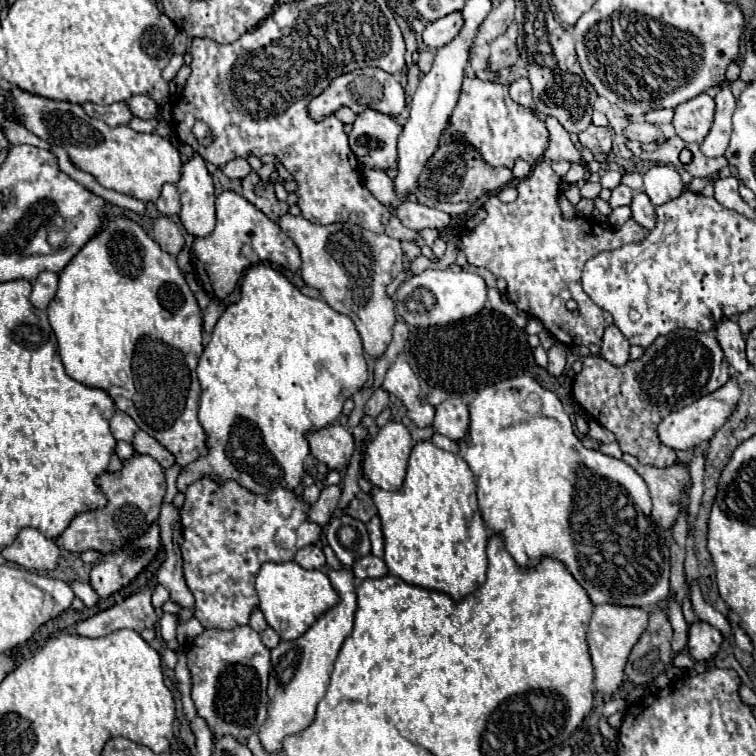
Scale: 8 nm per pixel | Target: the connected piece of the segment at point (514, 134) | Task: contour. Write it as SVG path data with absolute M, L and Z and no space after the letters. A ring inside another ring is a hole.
M470 77L462 81L458 105L450 117L450 133L474 145L482 153L482 159L492 167L504 165L512 169L514 161L520 157L534 165L548 147L548 131L544 121L532 115L526 107L514 103L508 95L508 87Z

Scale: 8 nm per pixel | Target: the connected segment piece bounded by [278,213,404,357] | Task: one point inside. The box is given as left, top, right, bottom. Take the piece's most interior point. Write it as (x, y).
(326, 251)

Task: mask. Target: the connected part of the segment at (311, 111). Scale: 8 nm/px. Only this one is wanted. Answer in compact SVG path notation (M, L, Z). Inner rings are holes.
M364 67L364 69L356 69L344 75L338 75L336 79L332 79L332 83L328 87L324 87L324 91L320 95L316 95L316 99L310 99L308 103L308 115L314 121L320 121L332 113L336 113L336 109L340 109L342 105L350 107L354 113L360 113L368 107L382 111L386 115L396 117L400 111L404 111L406 101L404 101L404 89L398 83L398 79L378 67Z

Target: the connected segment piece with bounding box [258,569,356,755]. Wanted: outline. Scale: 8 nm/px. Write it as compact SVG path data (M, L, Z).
M350 569L328 571L334 589L340 595L340 603L324 613L302 637L296 641L282 641L272 649L272 671L268 683L268 719L262 723L258 737L262 747L272 755L282 751L282 739L304 731L316 715L316 705L324 697L334 659L346 639L352 633L356 613L356 585Z

